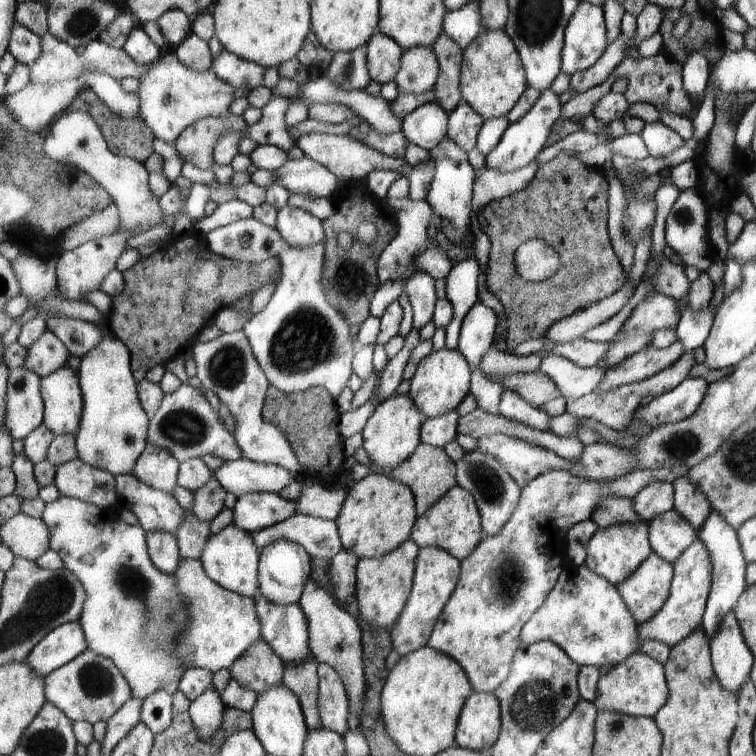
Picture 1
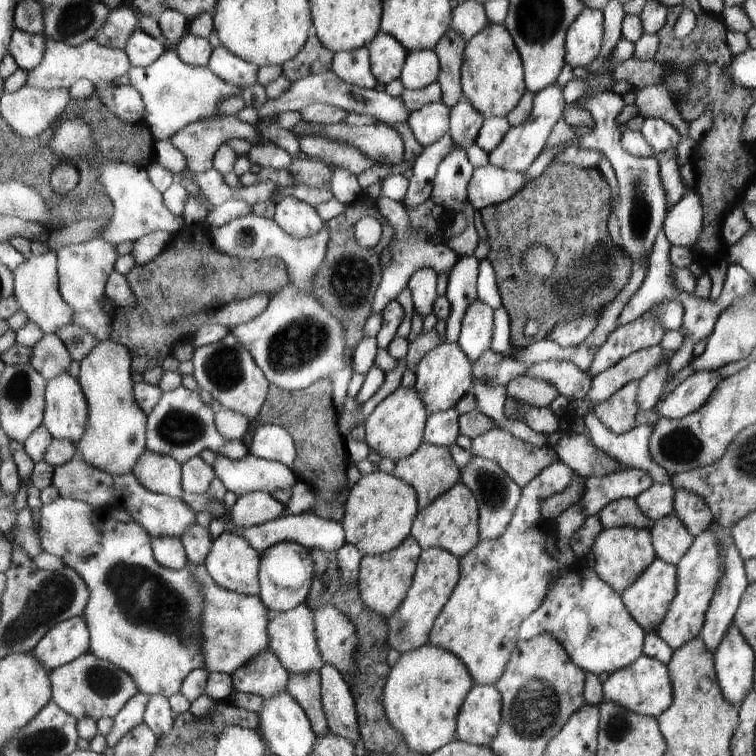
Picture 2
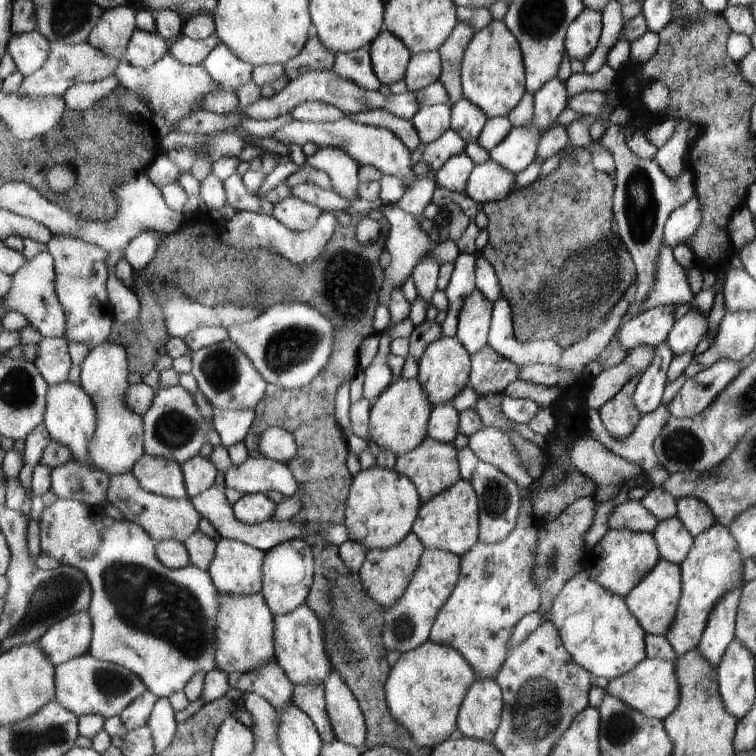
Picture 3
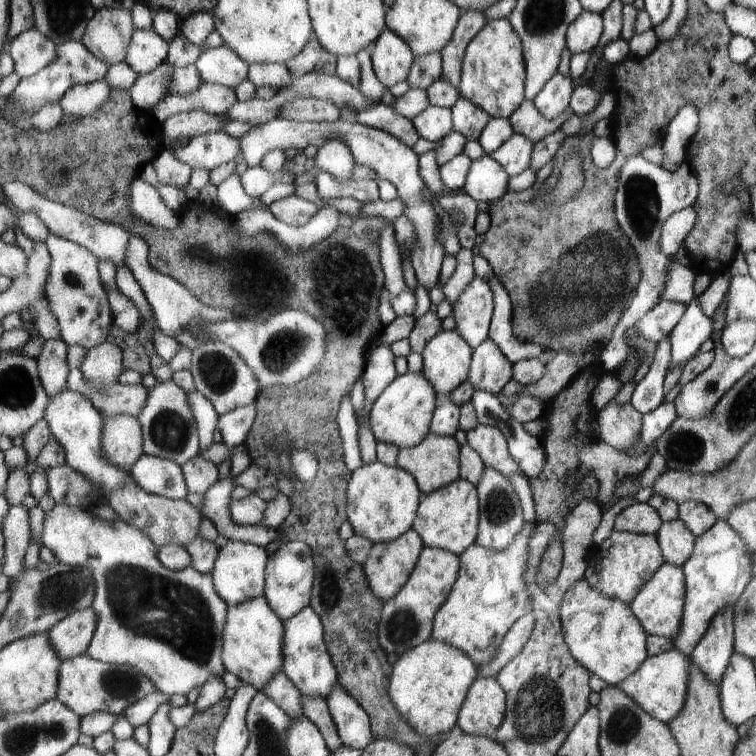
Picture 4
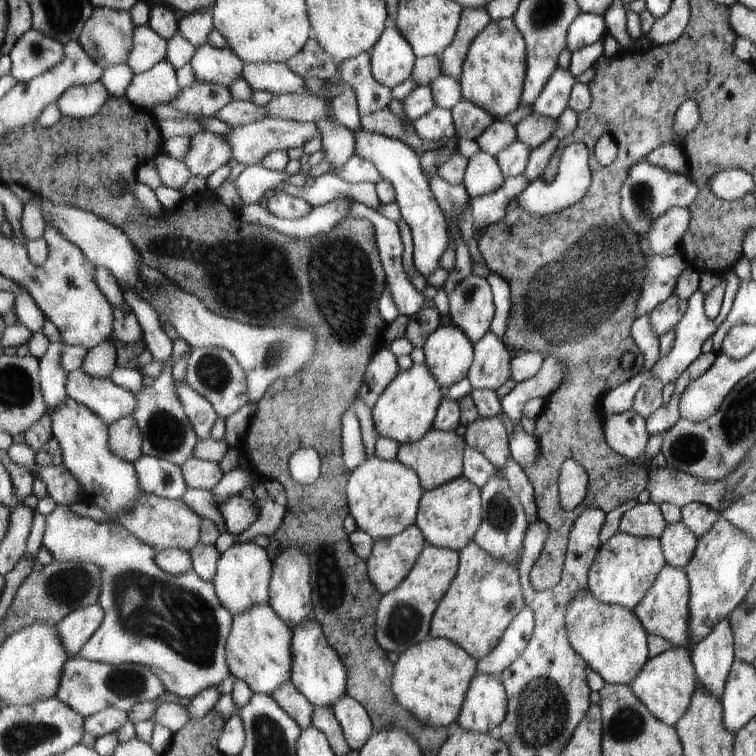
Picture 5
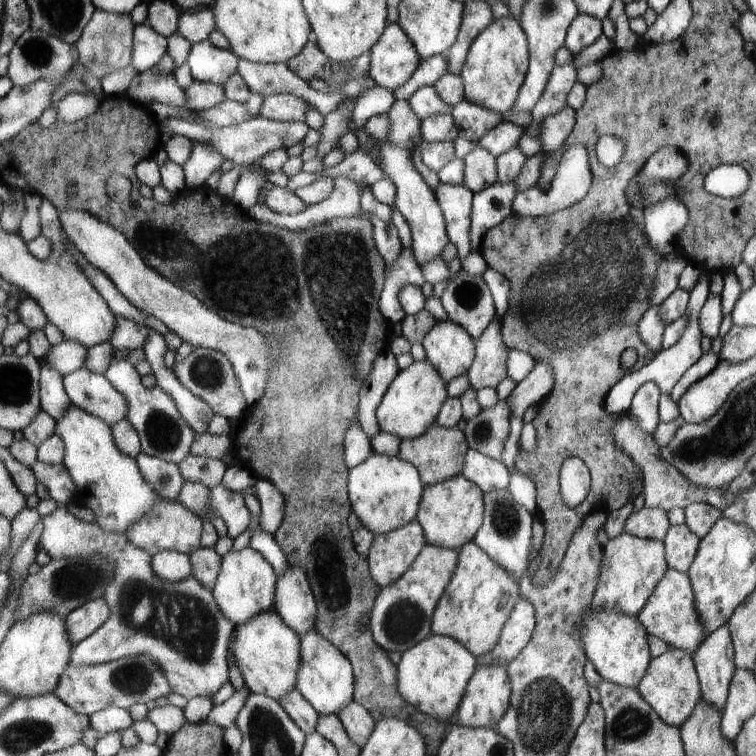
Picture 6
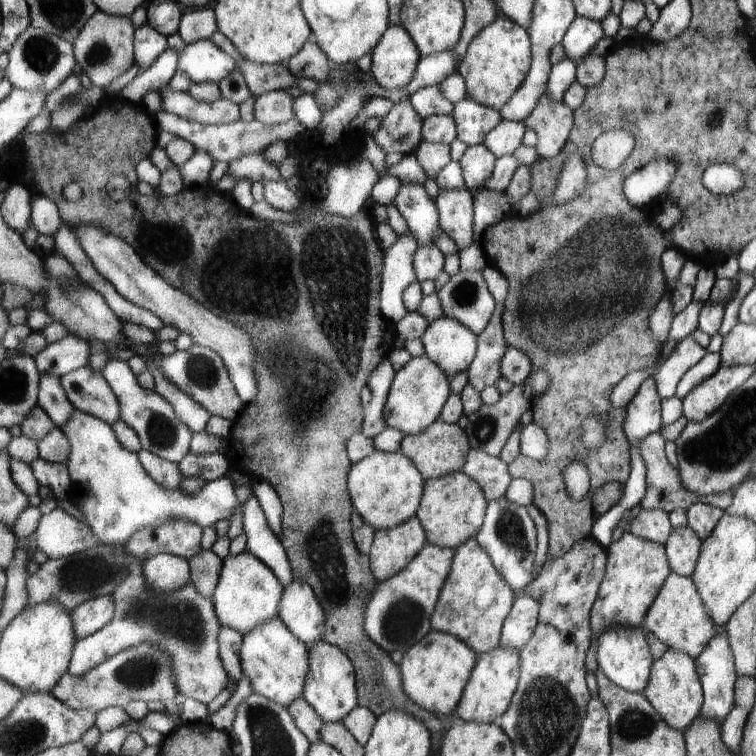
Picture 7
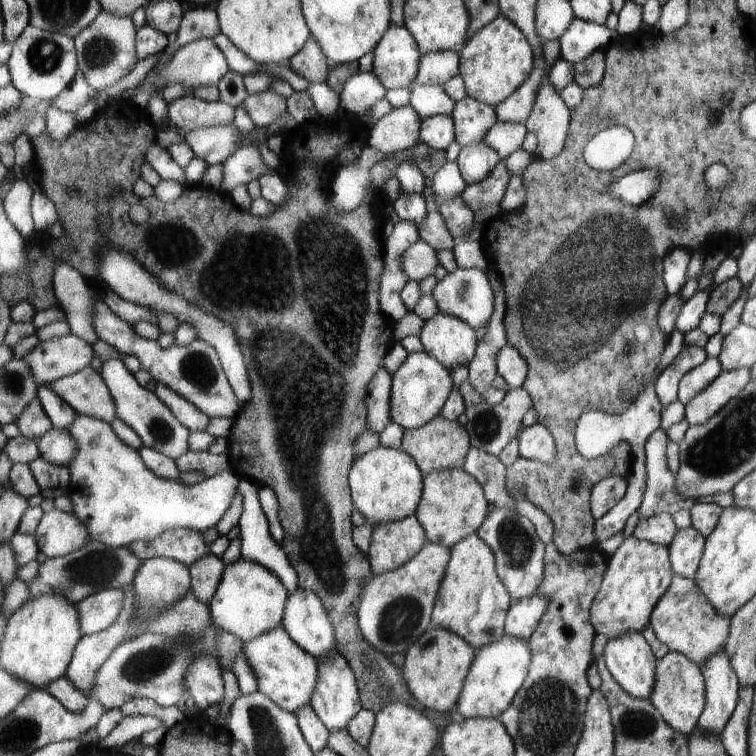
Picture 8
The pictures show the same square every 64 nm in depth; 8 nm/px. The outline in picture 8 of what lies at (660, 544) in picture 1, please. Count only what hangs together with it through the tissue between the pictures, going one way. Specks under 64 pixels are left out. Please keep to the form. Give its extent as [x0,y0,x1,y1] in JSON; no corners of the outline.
[666,527,705,581]

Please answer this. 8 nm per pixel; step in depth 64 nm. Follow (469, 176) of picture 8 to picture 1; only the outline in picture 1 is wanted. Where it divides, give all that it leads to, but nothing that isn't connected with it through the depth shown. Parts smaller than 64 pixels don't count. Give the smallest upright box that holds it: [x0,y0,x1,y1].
[474,158,539,214]

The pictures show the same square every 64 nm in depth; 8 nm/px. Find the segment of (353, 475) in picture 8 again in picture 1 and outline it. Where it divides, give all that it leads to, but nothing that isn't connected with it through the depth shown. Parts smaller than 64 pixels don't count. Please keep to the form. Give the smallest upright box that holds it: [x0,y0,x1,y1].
[336,472,417,560]

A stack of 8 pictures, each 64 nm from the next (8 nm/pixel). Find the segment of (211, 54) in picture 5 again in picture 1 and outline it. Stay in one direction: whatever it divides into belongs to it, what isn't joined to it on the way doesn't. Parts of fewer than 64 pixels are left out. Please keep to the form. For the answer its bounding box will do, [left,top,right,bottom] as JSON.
[212,49,267,90]

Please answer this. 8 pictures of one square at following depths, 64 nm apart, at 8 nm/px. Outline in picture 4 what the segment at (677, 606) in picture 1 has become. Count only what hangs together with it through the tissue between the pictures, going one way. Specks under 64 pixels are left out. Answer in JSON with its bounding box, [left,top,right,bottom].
[671,519,751,657]

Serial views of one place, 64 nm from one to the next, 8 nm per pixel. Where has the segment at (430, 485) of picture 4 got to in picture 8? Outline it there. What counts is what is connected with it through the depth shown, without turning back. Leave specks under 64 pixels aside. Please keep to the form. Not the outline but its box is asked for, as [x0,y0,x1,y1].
[402,414,472,475]

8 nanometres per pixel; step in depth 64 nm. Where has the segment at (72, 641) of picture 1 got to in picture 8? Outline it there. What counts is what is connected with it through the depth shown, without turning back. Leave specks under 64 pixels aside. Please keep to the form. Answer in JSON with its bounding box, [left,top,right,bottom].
[78,589,124,637]

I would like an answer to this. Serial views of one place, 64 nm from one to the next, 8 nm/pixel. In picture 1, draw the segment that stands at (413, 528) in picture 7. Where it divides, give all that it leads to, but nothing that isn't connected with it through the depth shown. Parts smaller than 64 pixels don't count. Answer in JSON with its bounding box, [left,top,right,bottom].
[356,537,421,632]

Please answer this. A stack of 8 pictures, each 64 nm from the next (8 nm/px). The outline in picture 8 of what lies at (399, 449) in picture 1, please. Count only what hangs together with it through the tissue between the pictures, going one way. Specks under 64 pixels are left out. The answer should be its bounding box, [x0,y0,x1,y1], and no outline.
[391,350,455,430]

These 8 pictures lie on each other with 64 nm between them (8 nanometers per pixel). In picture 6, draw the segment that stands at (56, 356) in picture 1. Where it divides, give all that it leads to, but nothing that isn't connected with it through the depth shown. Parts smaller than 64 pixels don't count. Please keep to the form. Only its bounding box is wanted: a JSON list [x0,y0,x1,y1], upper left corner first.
[40,362,72,420]

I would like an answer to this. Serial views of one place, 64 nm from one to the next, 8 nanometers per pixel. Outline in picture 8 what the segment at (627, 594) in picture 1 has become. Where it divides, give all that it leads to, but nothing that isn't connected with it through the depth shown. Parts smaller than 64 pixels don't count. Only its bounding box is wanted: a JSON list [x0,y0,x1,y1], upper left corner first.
[647,574,729,666]

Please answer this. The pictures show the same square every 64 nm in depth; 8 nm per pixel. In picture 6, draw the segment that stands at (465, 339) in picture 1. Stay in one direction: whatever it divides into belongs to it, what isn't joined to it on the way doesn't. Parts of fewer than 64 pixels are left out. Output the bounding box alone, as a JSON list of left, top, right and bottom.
[440,271,496,339]

